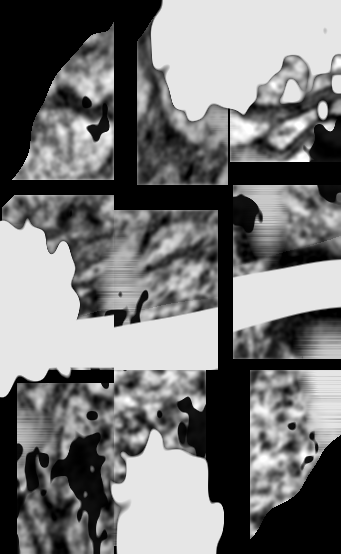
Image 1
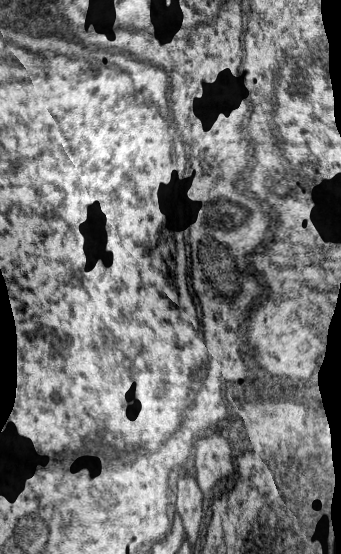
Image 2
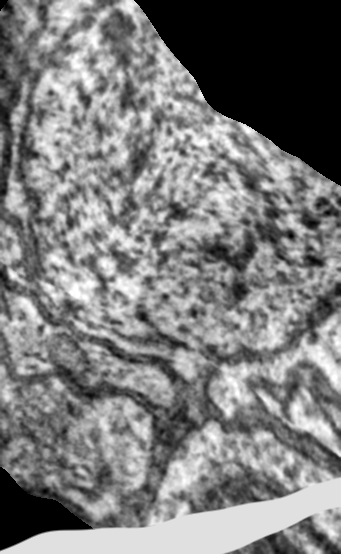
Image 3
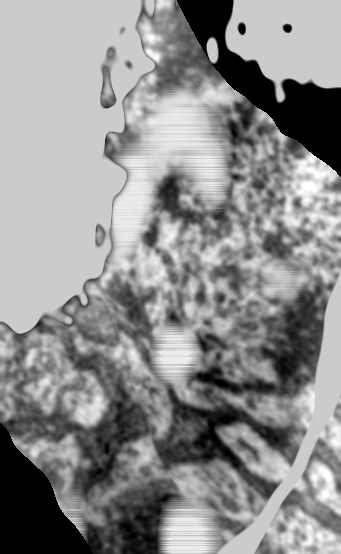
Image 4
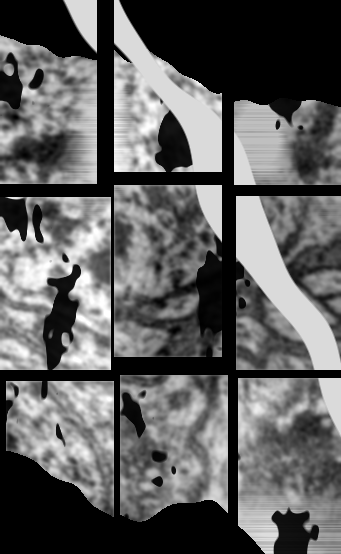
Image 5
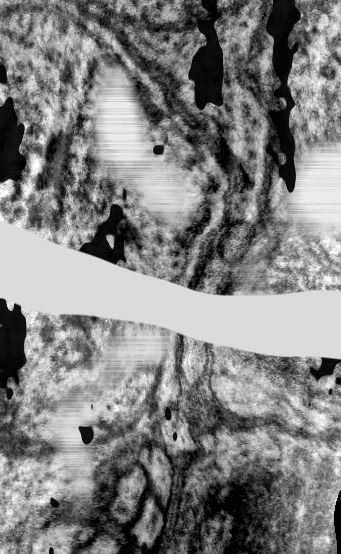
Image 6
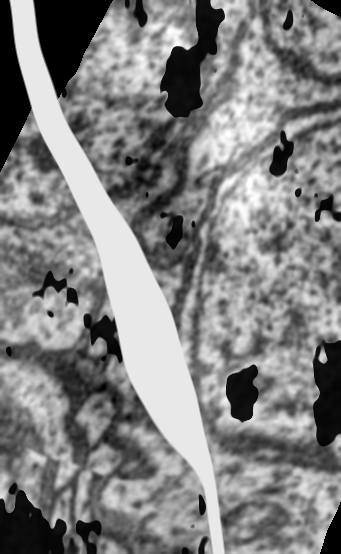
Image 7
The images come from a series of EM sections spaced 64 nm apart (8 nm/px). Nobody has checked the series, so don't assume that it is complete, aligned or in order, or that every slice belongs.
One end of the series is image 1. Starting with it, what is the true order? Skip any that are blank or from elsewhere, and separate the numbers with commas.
1, 4, 2, 3, 7, 6, 5

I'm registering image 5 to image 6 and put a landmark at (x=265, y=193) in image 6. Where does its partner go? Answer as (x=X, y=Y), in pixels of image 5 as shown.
(x=6, y=339)

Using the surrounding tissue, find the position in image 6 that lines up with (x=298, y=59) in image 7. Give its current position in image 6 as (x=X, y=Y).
(x=197, y=15)

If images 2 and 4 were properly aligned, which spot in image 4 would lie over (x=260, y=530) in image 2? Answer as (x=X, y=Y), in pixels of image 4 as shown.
(x=271, y=545)

